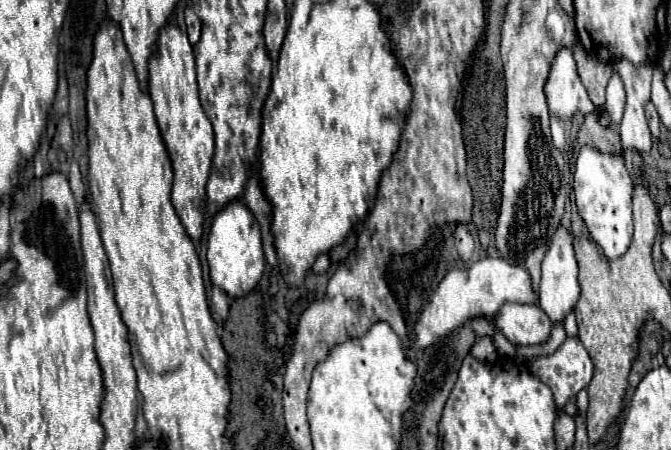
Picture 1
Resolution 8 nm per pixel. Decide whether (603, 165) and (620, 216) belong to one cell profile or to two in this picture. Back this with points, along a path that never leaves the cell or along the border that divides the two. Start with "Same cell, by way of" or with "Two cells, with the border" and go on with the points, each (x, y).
Same cell, by way of (618, 189)

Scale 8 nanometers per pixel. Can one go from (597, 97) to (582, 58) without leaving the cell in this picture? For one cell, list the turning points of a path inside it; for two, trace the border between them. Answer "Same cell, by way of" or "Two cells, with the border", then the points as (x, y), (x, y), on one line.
Same cell, by way of (592, 79)

